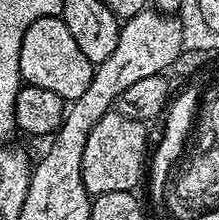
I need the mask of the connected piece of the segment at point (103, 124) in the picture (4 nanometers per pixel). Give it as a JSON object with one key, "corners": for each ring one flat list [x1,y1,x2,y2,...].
{"corners":[[112,112,101,116,97,124,93,124,93,132,89,132,89,140,85,143,85,156,81,156,81,176,88,194,104,194,105,192,134,191,139,181,144,181,145,167,149,162,149,142,147,146,148,127,137,120,129,120,129,116,121,116]]}

